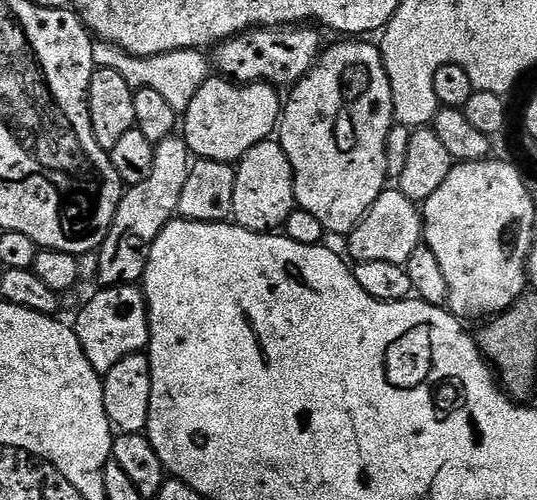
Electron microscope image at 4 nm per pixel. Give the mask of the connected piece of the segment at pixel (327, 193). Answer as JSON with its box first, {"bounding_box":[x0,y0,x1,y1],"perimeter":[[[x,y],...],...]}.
{"bounding_box":[277,40,395,235],"perimeter":[[[339,40],[336,46],[322,51],[319,61],[301,81],[290,87],[281,121],[277,127],[277,141],[295,173],[295,200],[298,209],[313,212],[321,220],[328,235],[350,235],[359,221],[371,210],[377,196],[388,185],[387,137],[395,122],[393,92],[385,72],[383,55],[371,40]]]}

